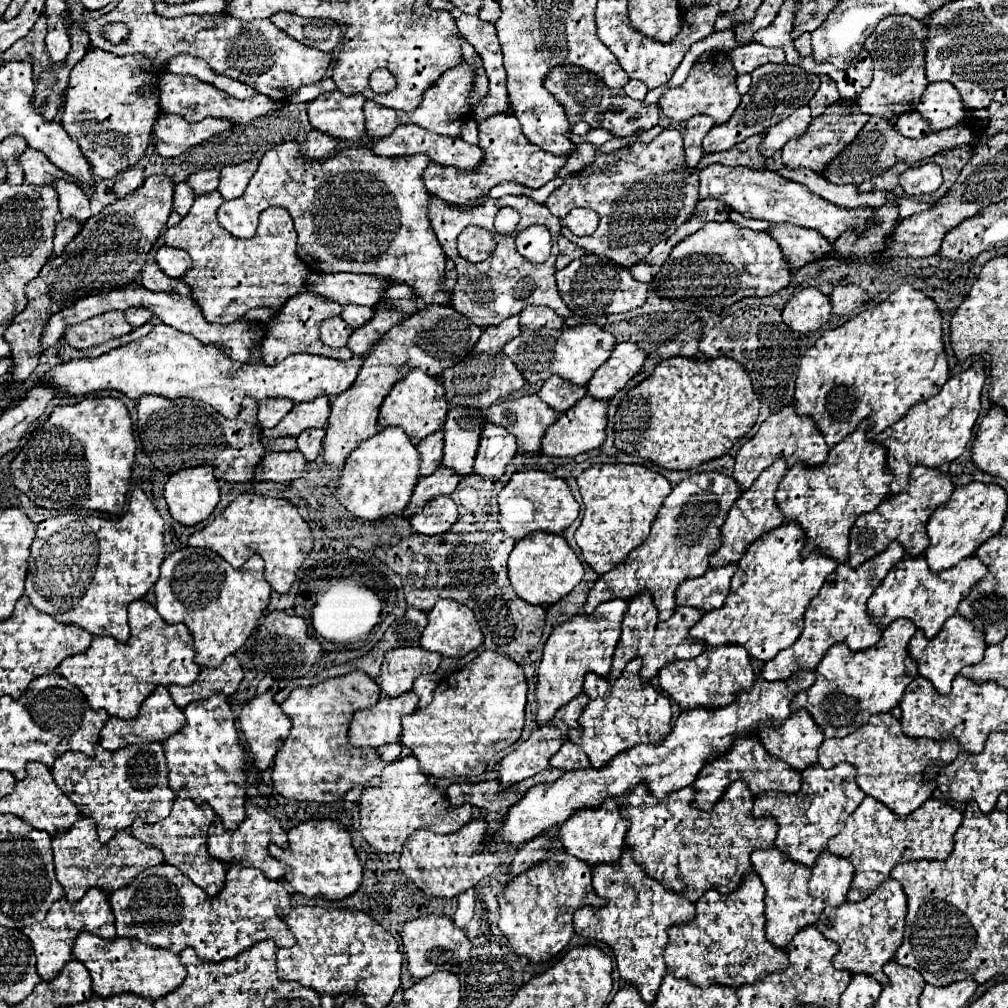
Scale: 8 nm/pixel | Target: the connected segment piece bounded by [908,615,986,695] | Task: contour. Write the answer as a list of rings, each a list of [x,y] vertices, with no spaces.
[[[952,615],[944,627],[940,629],[940,633],[932,639],[924,637],[924,631],[916,631],[914,637],[910,639],[908,651],[912,655],[912,659],[918,663],[918,671],[922,677],[926,677],[928,681],[932,681],[932,685],[936,689],[940,689],[942,695],[950,693],[950,685],[952,679],[960,673],[960,669],[964,665],[974,665],[984,657],[984,649],[986,649],[986,641],[984,641],[984,631],[976,629],[972,625],[970,619],[964,619],[962,615]]]

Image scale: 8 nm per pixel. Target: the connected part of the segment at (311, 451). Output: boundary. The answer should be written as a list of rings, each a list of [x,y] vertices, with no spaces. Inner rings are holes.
[[[306,429],[296,437],[298,441],[298,451],[306,457],[306,461],[316,461],[320,451],[322,451],[322,437],[324,429]]]

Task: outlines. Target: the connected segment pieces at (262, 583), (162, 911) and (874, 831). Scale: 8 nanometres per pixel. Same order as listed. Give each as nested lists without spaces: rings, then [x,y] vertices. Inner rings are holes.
[[[184,547],[168,555],[160,569],[160,579],[154,585],[156,595],[156,611],[162,615],[166,623],[184,623],[194,637],[196,663],[202,667],[216,667],[224,661],[226,655],[236,653],[250,633],[256,629],[262,611],[268,607],[272,587],[264,579],[264,561],[260,555],[252,555],[240,569],[232,569],[228,561],[224,561],[218,553],[206,547]]]
[[[162,863],[144,869],[130,885],[112,891],[108,901],[116,917],[118,937],[138,939],[174,953],[194,947],[196,955],[204,961],[236,957],[264,939],[274,939],[278,947],[292,947],[296,943],[280,917],[290,909],[290,895],[284,889],[284,881],[268,879],[258,869],[238,863],[228,865],[224,887],[216,897],[208,897],[174,865]]]
[[[864,797],[860,807],[846,819],[844,829],[828,841],[830,853],[846,857],[854,865],[848,901],[868,897],[880,881],[888,879],[890,869],[898,863],[916,859],[946,859],[954,849],[954,833],[960,827],[960,821],[962,813],[940,799],[926,799],[916,811],[902,819],[874,797]]]

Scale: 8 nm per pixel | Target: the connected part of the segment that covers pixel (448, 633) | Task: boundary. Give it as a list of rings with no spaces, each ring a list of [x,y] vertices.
[[[440,599],[434,605],[434,609],[428,613],[428,625],[422,631],[420,647],[426,651],[436,651],[442,657],[464,657],[466,653],[478,649],[482,645],[482,641],[484,641],[484,635],[474,617],[474,611],[458,601]]]

